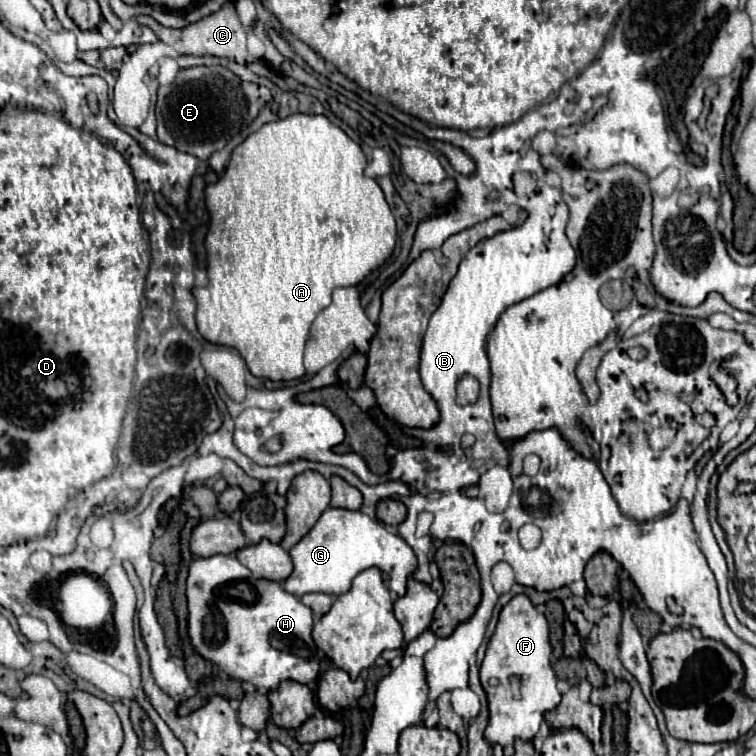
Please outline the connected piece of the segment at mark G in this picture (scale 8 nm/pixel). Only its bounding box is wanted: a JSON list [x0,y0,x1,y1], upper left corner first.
[283,508,417,596]

